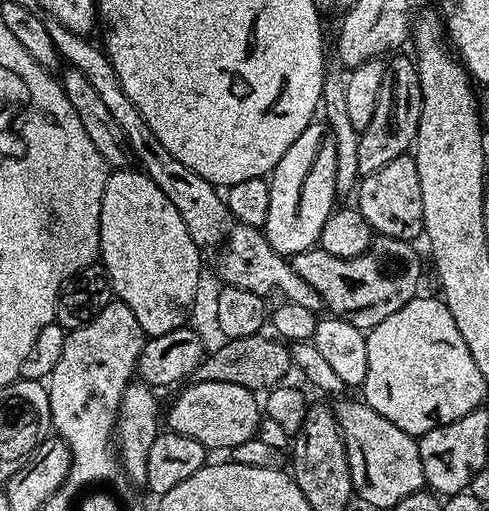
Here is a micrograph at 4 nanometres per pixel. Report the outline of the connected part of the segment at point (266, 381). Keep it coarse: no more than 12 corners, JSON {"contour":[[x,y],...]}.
{"contour":[[279,337],[229,338],[205,353],[197,382],[253,392],[293,369]]}

